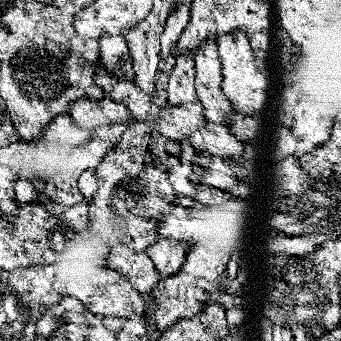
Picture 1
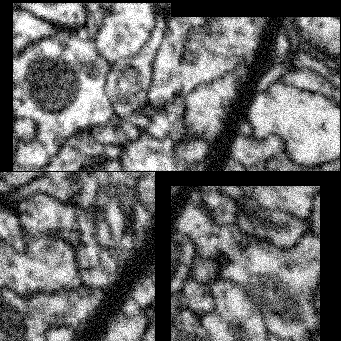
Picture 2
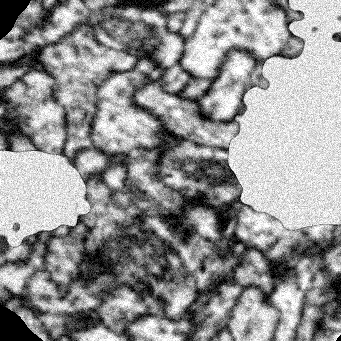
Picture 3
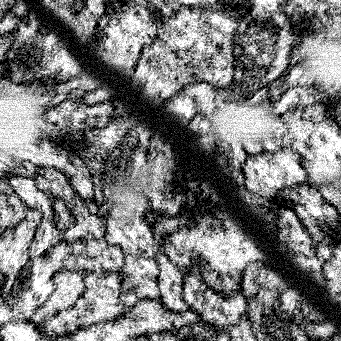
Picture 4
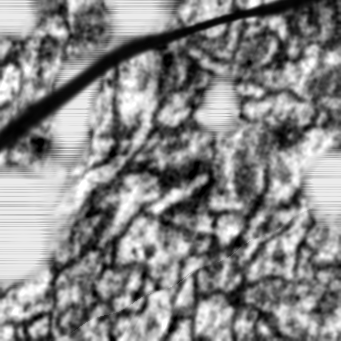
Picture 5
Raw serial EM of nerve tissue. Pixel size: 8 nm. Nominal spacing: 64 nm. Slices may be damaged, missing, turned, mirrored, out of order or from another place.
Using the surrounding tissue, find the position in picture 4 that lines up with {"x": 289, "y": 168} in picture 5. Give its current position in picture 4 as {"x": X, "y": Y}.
{"x": 70, "y": 170}

